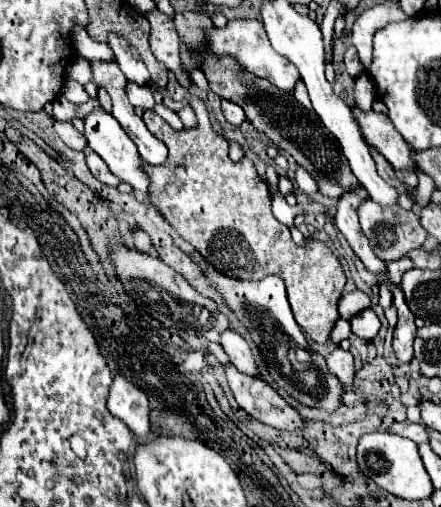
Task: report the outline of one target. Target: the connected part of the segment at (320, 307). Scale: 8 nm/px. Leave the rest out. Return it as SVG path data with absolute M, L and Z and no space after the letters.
M192 96L190 106L198 116L196 128L174 130L156 112L148 110L142 116L146 126L150 126L158 140L166 142L170 152L166 164L144 166L152 180L152 204L218 272L244 280L278 274L286 282L288 302L300 328L314 342L326 342L338 320L338 300L346 286L338 258L318 240L308 240L308 248L292 242L290 230L272 214L268 186L256 174L254 164L248 158L234 164L228 158L228 142L212 128L204 102Z

